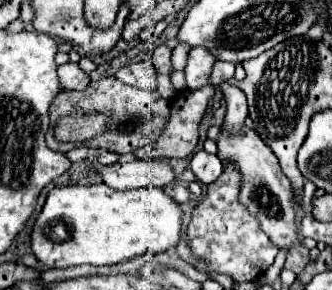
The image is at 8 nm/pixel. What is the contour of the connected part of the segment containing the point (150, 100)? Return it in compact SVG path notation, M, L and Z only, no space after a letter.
M104 77L98 81L90 81L90 85L84 91L62 91L54 97L52 105L50 105L50 123L54 125L58 117L68 115L68 113L88 113L88 111L102 111L110 117L110 125L108 131L102 137L96 137L92 141L86 143L60 143L54 139L54 135L50 133L46 137L46 143L52 151L60 151L60 153L68 153L70 149L81 145L89 145L90 147L100 147L100 149L108 149L112 153L134 153L136 149L152 143L154 139L160 137L168 117L170 117L170 107L168 101L162 99L158 93L150 93L146 89L138 89L138 87L130 87L122 81L118 81L116 77Z

